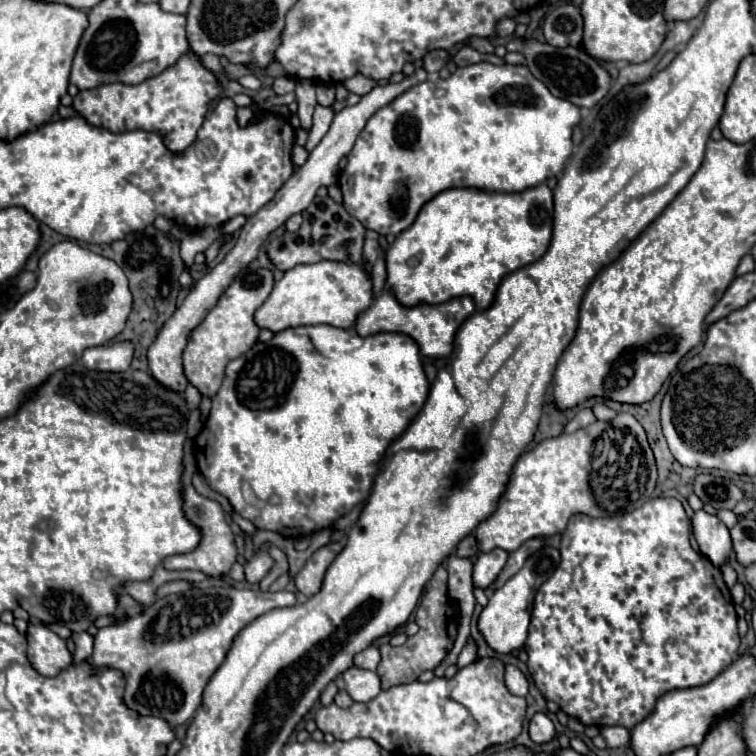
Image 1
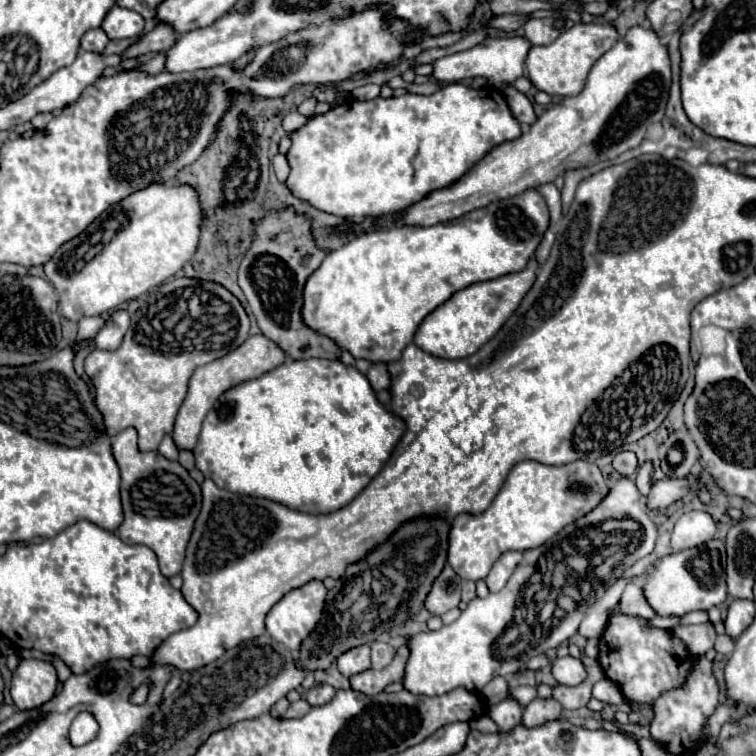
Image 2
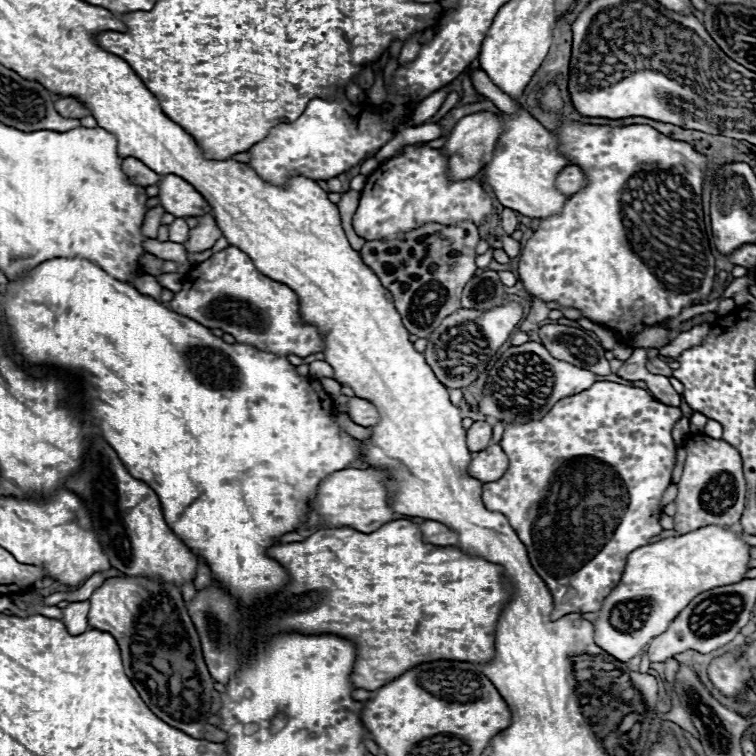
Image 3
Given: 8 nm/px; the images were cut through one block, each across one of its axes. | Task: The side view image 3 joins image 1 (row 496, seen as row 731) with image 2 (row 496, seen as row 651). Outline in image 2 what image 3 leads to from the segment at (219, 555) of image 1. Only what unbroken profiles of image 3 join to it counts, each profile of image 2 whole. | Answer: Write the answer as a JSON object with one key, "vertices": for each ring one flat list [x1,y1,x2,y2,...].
{"vertices":[[126,428,112,438,112,454,122,476,120,496,124,520,118,526,118,536,126,544,144,544,154,550,162,576,178,574,194,520,200,512,200,486,178,462,170,462,158,452,138,452,134,428]]}

